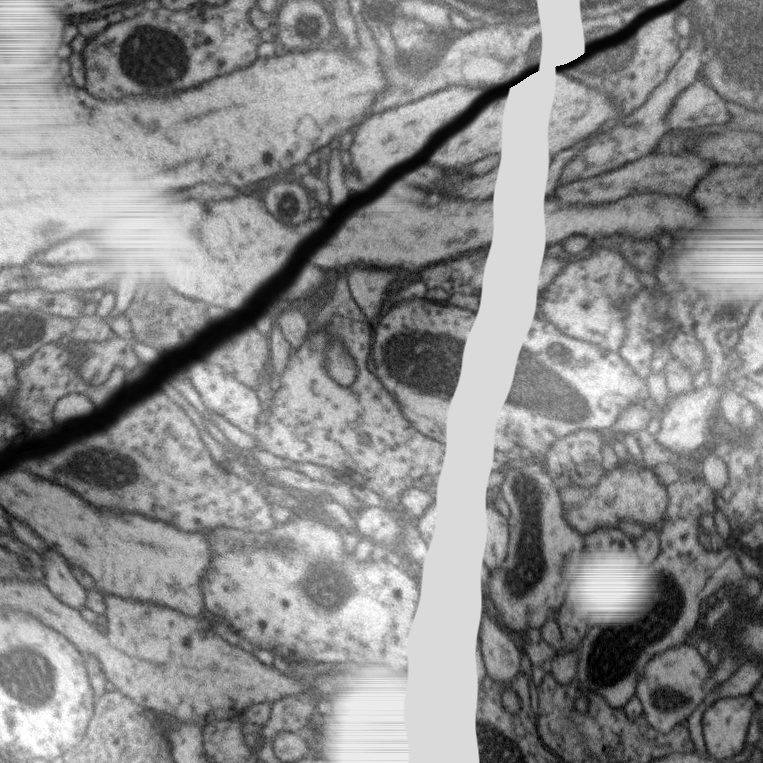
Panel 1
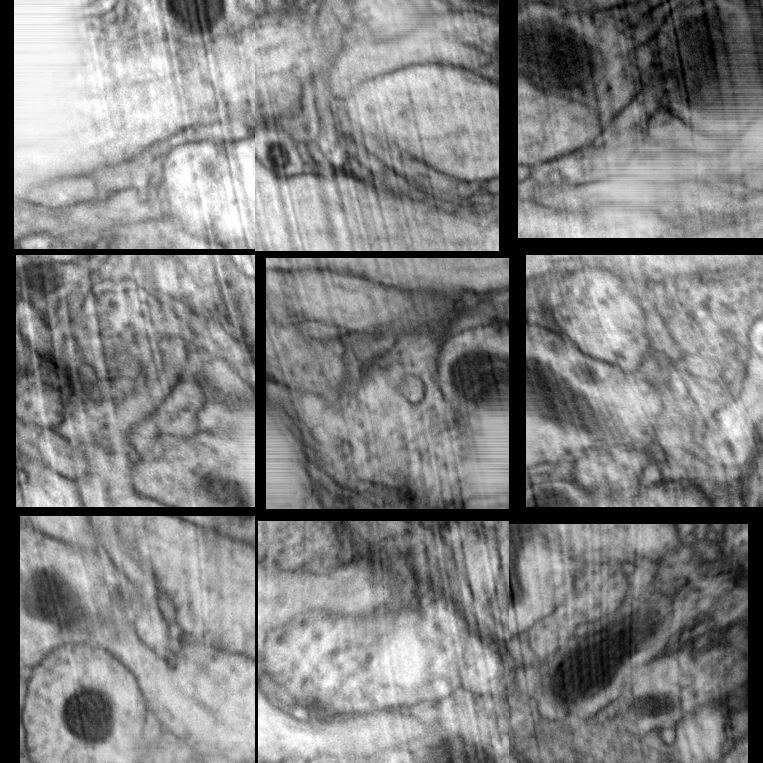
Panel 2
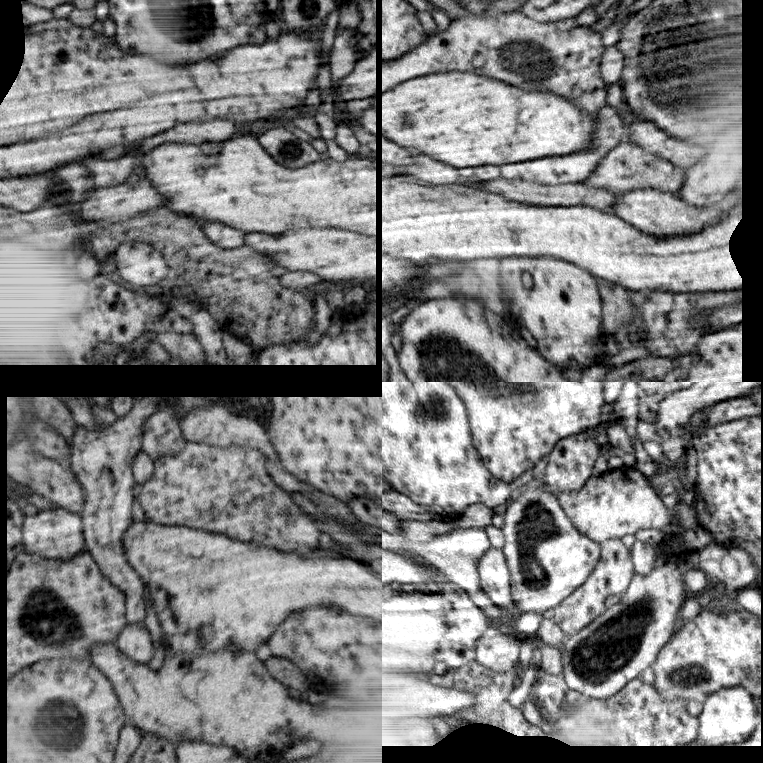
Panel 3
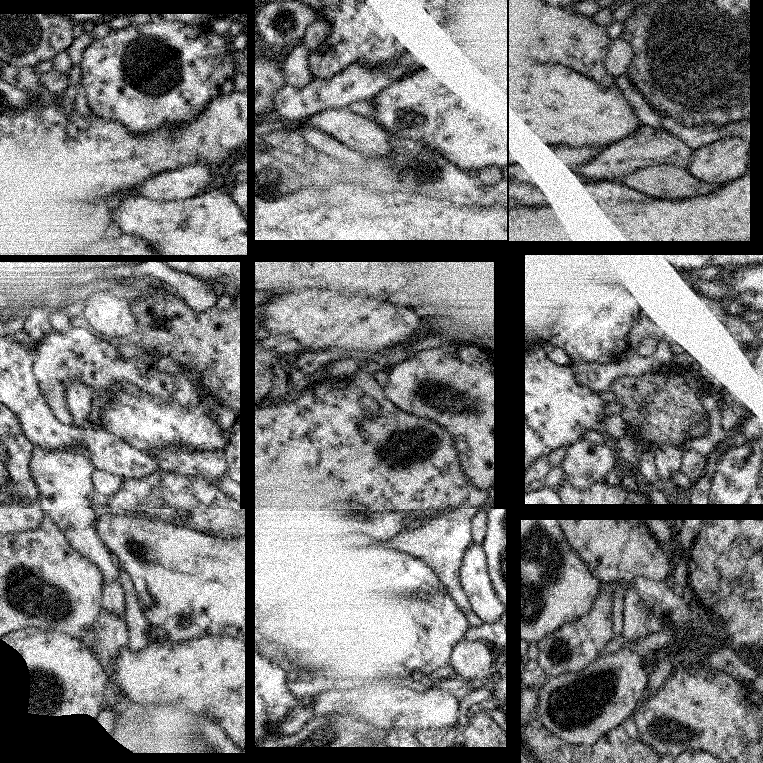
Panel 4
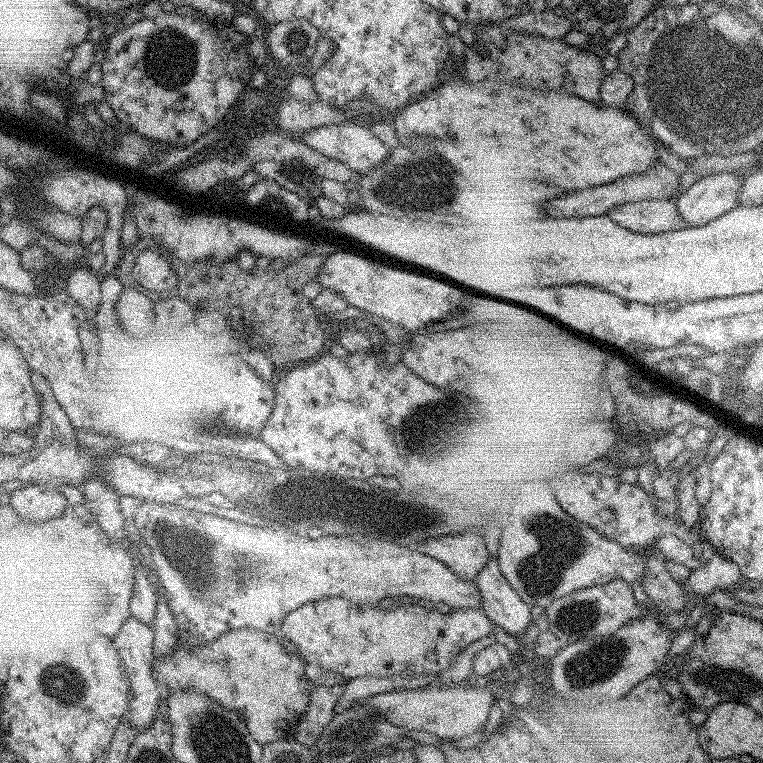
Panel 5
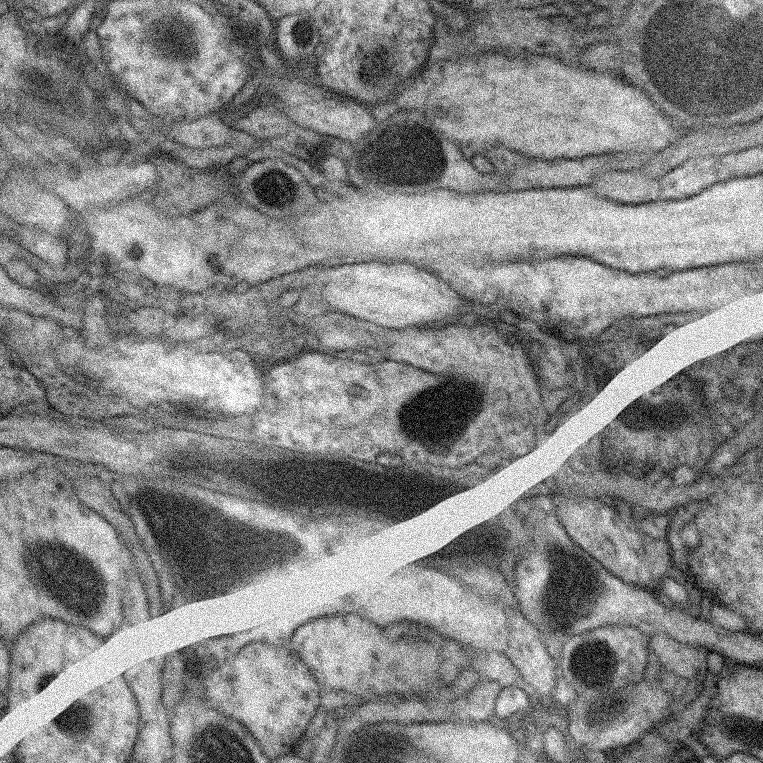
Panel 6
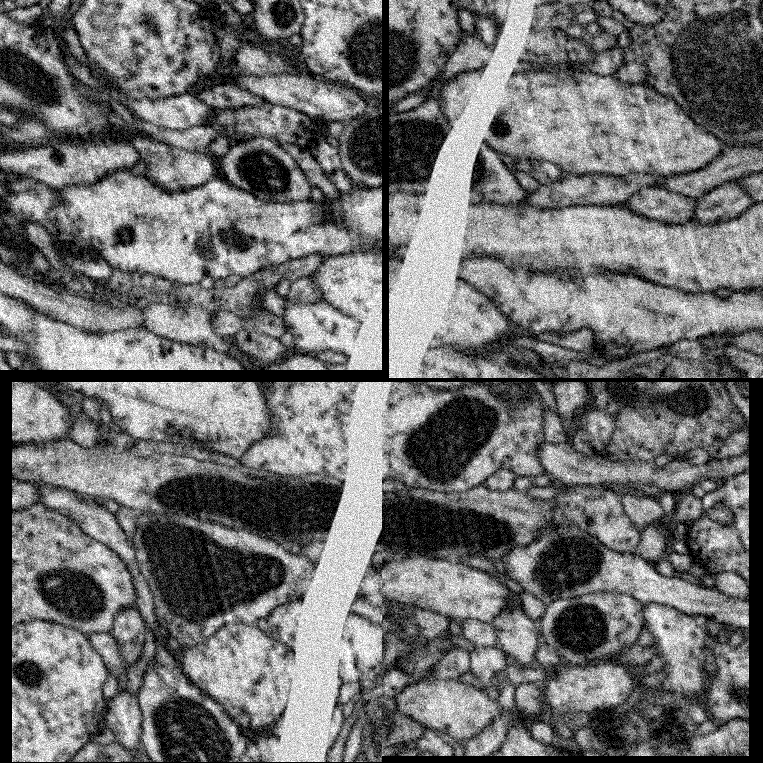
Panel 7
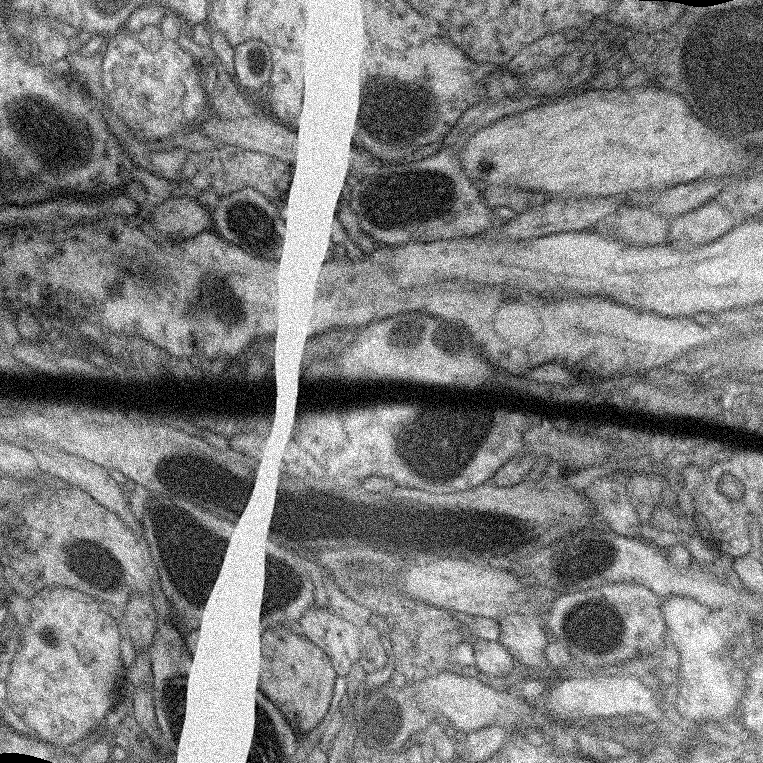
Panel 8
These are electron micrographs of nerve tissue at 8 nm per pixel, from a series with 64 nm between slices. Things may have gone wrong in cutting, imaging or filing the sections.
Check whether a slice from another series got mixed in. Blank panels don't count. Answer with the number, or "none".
none

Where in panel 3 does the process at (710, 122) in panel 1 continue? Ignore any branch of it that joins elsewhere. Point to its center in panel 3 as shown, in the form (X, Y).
(650, 137)

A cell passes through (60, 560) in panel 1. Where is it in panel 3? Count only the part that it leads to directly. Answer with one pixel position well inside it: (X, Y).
(134, 640)

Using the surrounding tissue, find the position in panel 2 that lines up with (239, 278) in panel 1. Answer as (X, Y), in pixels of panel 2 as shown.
(251, 221)

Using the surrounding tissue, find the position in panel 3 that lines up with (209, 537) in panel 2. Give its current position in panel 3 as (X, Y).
(186, 536)

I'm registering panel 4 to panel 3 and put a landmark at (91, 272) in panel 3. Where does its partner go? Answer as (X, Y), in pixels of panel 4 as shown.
(67, 319)

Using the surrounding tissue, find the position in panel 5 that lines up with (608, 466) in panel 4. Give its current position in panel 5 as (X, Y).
(603, 454)

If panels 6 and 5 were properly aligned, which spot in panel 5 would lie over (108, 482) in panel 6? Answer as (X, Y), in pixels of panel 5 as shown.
(131, 516)

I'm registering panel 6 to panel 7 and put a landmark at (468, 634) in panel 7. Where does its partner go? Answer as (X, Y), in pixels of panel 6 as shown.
(492, 671)

